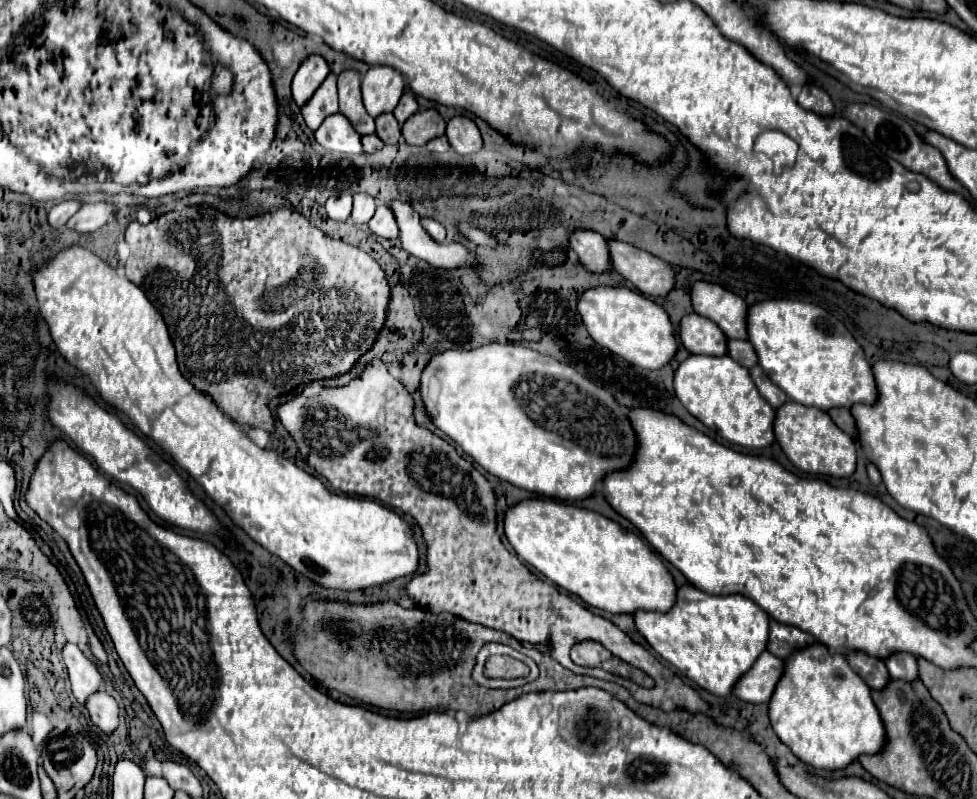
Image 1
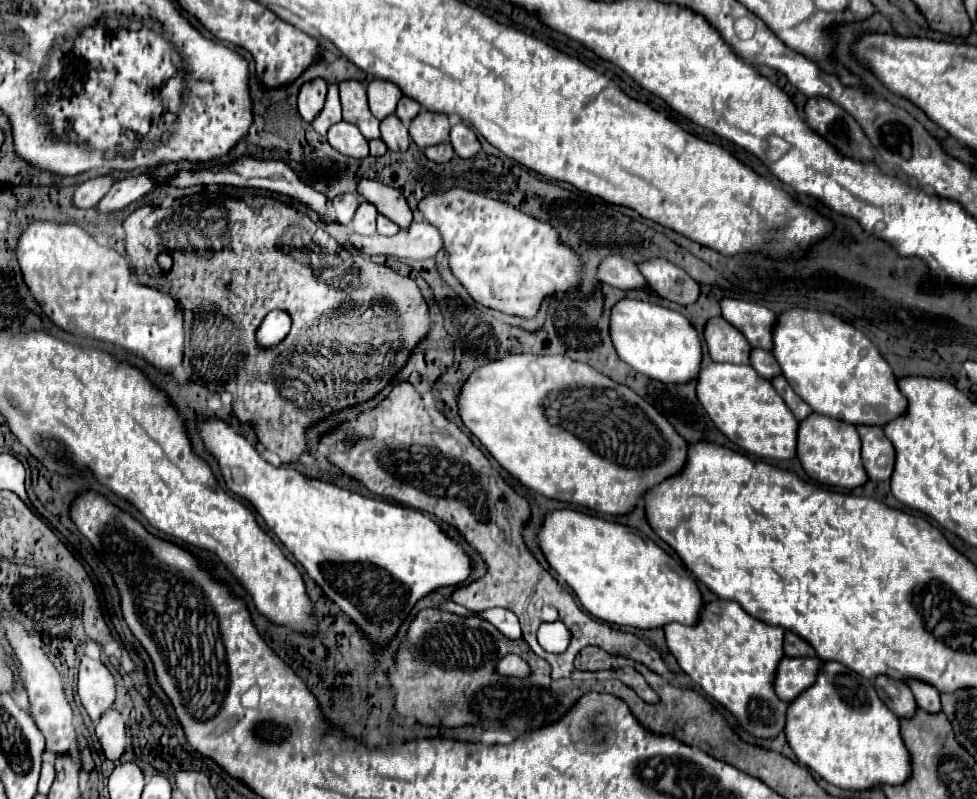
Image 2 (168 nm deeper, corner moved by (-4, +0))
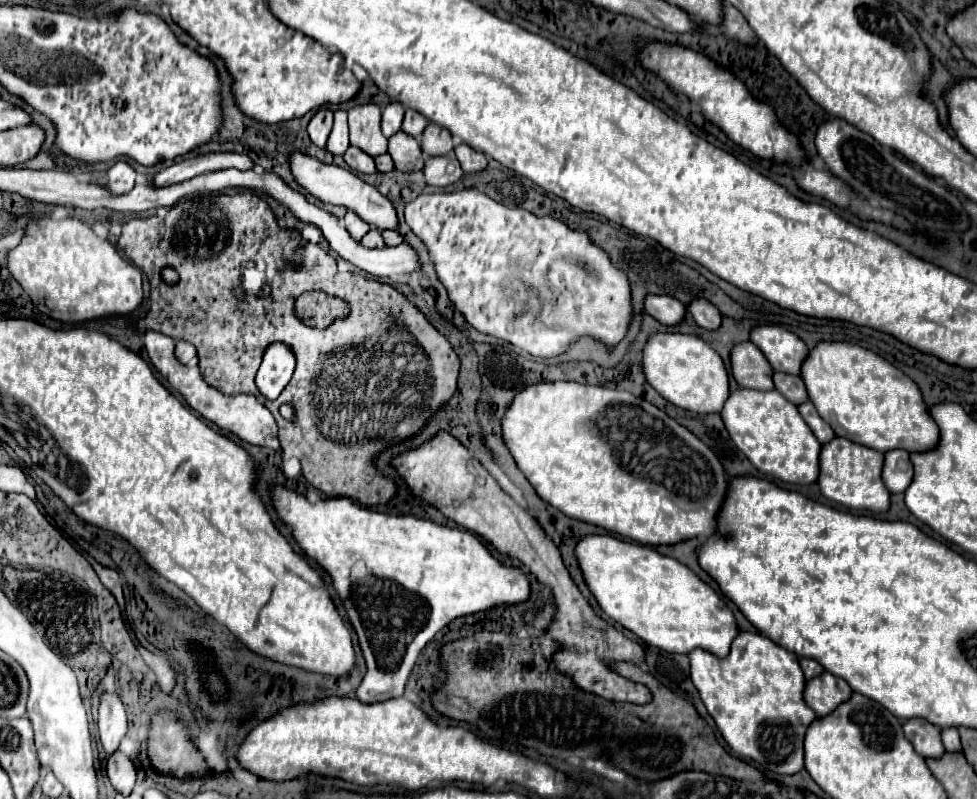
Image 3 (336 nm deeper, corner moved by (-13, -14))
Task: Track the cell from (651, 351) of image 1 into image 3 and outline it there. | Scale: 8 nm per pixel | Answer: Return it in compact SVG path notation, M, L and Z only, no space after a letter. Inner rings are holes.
M653 333L643 353L641 369L647 383L667 401L695 413L719 413L729 397L729 377L723 359L697 335L685 333Z

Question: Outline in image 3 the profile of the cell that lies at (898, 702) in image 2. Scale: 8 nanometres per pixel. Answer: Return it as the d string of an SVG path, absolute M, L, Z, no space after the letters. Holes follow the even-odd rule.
M907 719L903 721L903 733L905 737L913 743L915 751L923 757L933 757L933 755L941 755L941 751L945 749L941 743L941 735L939 729L933 727L929 721L925 719Z

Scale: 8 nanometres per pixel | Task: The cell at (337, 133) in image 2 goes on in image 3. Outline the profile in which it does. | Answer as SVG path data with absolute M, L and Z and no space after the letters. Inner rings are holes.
M349 147L349 149L345 151L343 159L345 159L345 163L347 163L353 171L357 171L357 173L375 173L375 171L377 171L373 157L367 155L365 151L357 149L357 147Z

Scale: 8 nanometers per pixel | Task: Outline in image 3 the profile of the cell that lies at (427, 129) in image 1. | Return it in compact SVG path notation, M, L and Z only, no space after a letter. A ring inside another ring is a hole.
M429 123L421 135L421 149L431 157L447 155L453 151L453 135L445 127Z

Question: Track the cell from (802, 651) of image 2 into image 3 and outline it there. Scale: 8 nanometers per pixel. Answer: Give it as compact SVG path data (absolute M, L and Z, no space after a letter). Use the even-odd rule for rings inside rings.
M801 657L799 663L801 663L801 669L803 669L803 673L805 673L805 679L813 679L813 677L817 677L817 675L823 673L823 667L821 667L815 659Z

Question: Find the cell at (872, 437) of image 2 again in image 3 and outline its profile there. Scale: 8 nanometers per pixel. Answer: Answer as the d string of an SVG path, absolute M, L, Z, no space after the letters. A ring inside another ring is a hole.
M891 449L889 453L885 453L881 477L889 493L903 493L913 479L913 465L909 461L909 453L903 449Z

